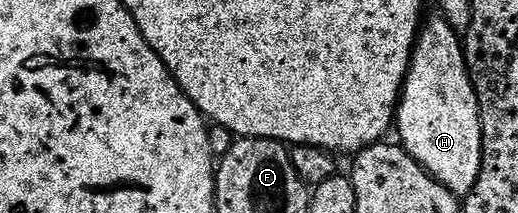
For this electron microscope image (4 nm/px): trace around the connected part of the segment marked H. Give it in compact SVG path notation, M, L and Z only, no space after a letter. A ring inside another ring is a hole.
M437 16L430 23L427 21L421 27L418 35L418 41L414 43L414 52L410 56L410 70L406 73L406 80L402 87L400 101L396 111L396 130L398 126L398 134L401 145L406 153L412 155L418 161L418 165L426 171L430 177L434 178L441 186L447 186L453 194L466 196L473 191L474 185L478 183L478 177L482 171L482 113L478 107L478 94L474 91L474 80L470 77L470 69L466 67L466 52L464 49L463 39L460 37L459 31L455 30L445 17Z

